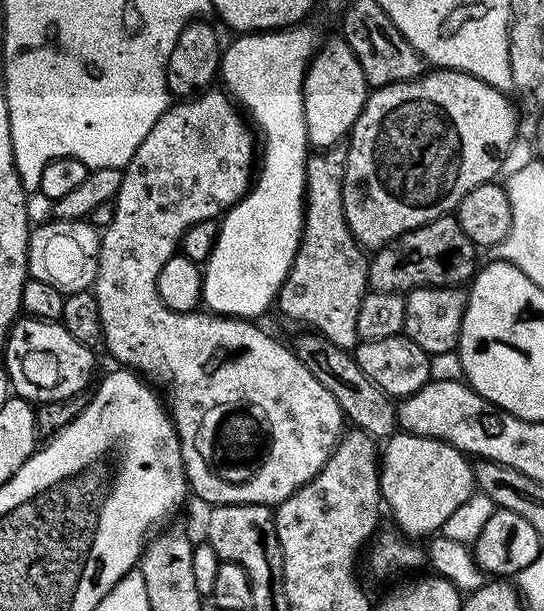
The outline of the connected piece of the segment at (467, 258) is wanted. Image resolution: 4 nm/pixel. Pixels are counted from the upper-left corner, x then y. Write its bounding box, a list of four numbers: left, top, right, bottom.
[367,218,477,295]

